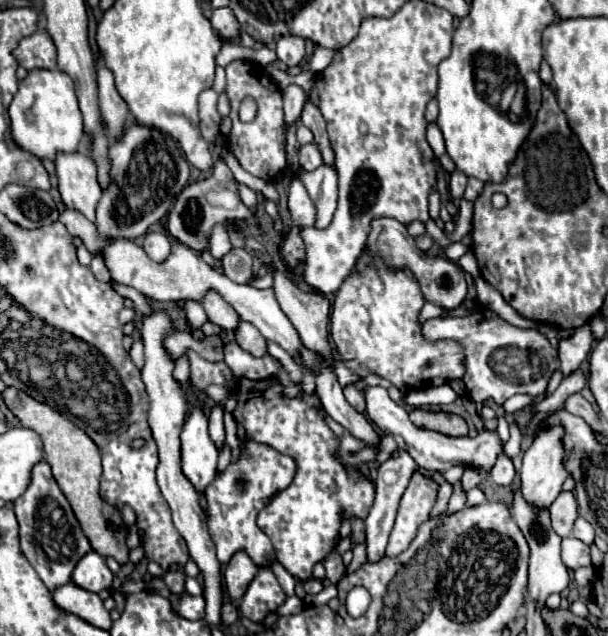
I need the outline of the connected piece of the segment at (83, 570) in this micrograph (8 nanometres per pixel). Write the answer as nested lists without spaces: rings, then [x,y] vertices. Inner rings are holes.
[[[89,551],[75,565],[73,575],[71,575],[71,583],[75,583],[77,587],[83,587],[85,591],[99,593],[99,591],[109,589],[113,585],[113,573],[109,571],[105,559],[99,553]]]

